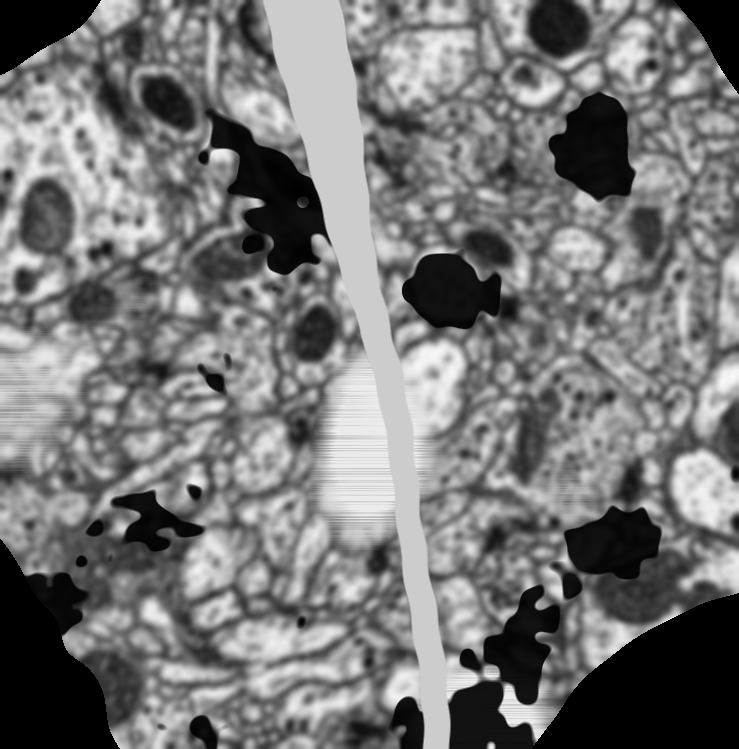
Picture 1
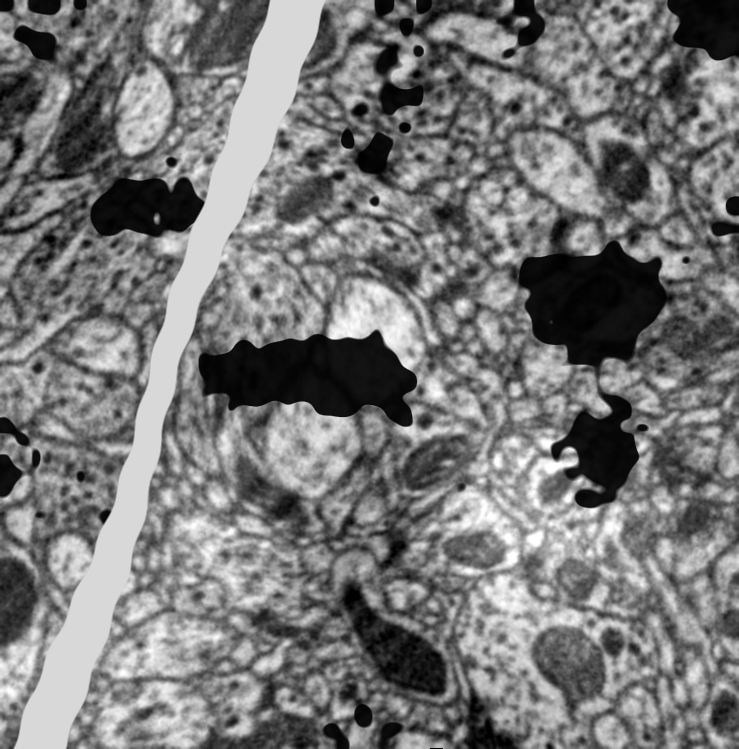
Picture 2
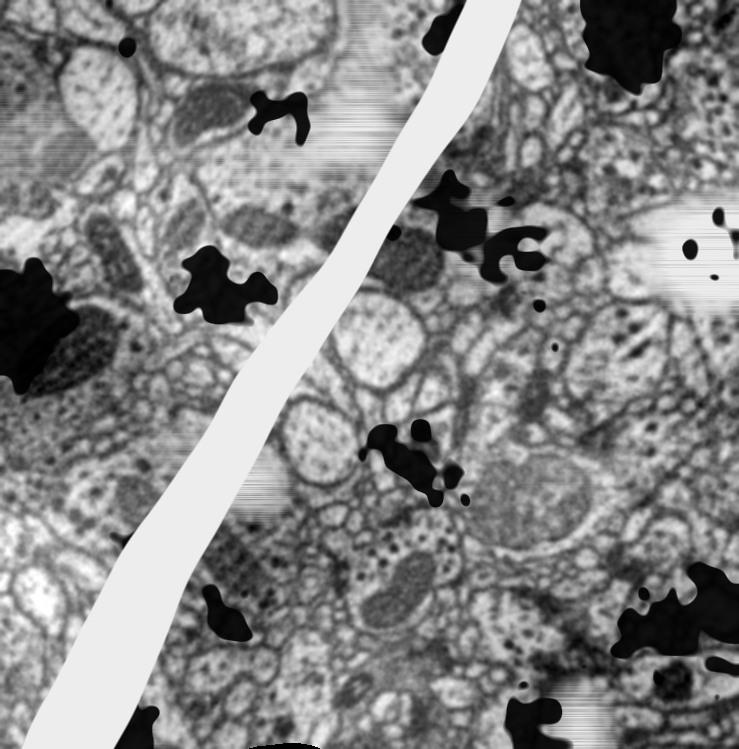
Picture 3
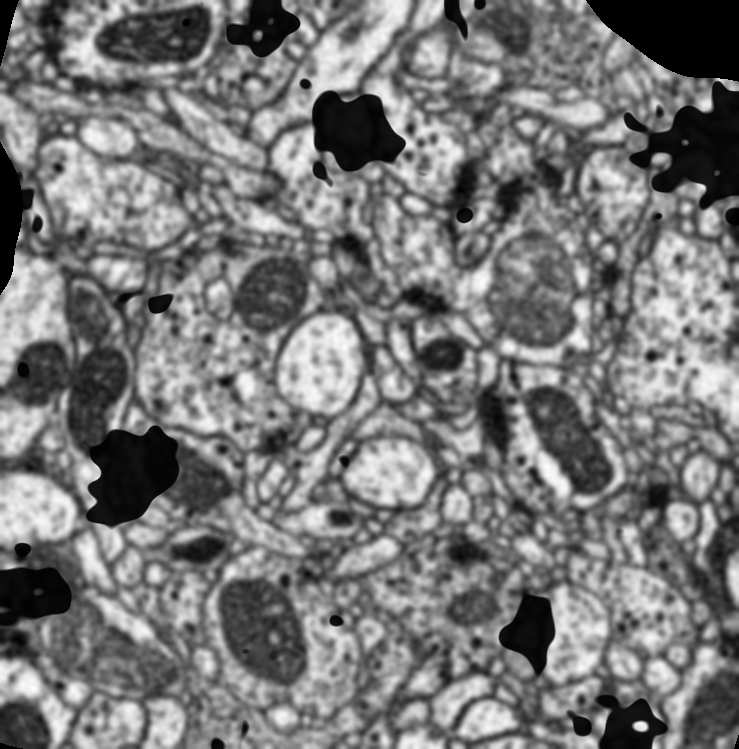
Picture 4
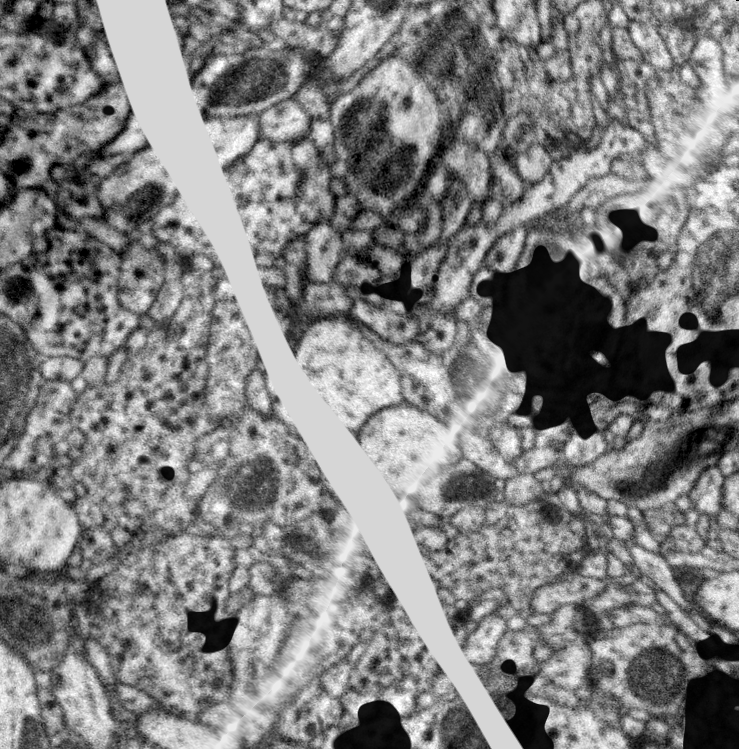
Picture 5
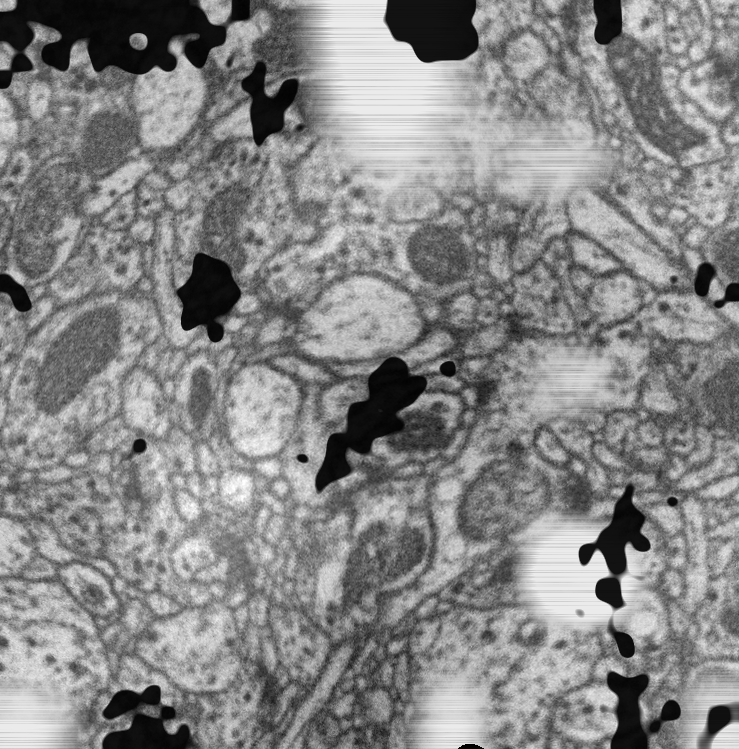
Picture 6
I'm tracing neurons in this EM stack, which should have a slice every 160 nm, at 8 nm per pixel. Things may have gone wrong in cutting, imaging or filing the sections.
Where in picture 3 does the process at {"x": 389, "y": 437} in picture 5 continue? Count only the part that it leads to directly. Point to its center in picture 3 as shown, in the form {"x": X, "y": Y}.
{"x": 323, "y": 446}

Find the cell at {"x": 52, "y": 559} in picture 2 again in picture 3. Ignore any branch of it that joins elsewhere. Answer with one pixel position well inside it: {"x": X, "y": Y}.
{"x": 37, "y": 593}

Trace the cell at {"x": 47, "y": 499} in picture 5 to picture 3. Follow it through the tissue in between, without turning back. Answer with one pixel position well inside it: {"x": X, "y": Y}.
{"x": 101, "y": 93}

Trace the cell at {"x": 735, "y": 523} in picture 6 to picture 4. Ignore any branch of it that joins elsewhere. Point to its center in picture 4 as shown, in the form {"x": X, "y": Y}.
{"x": 618, "y": 54}

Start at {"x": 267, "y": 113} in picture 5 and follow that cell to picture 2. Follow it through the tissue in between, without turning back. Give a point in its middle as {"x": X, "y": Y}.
{"x": 582, "y": 248}

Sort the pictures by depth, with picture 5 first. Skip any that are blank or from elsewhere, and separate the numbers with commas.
5, 2, 1, 6, 4, 3

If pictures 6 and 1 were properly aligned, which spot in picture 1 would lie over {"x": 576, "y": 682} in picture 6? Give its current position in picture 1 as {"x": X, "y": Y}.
{"x": 7, "y": 239}

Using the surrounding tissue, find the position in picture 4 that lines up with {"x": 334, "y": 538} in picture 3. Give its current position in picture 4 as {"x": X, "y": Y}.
{"x": 486, "y": 506}

